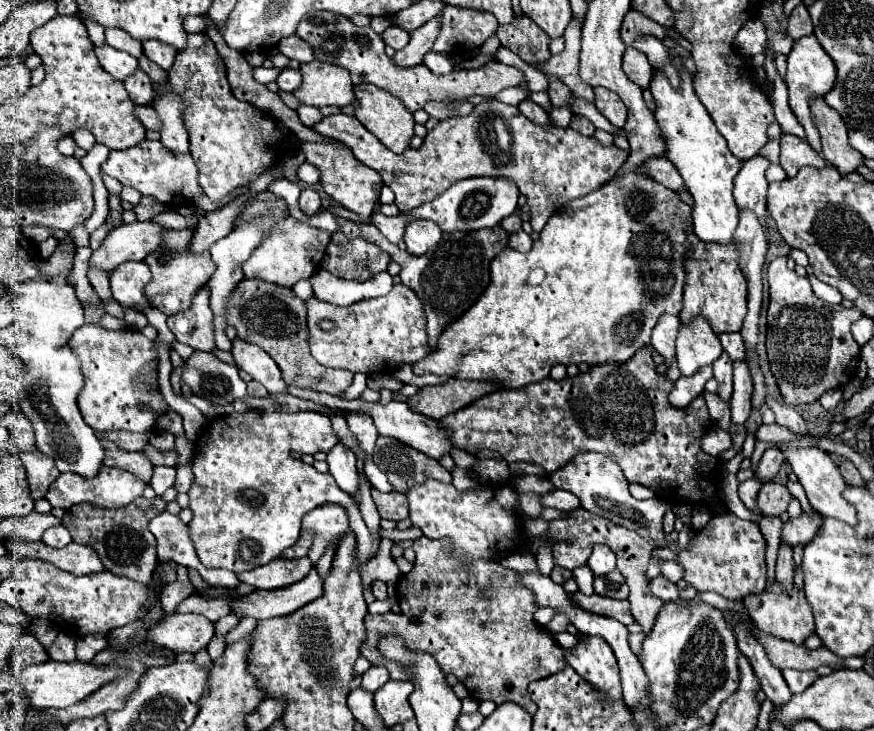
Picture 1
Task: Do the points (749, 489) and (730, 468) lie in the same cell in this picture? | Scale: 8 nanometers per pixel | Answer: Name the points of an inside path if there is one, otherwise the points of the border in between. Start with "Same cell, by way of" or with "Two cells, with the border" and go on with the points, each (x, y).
Two cells, with the border (740, 483), (739, 498), (741, 498), (741, 500), (743, 501), (745, 508), (747, 508), (747, 510), (750, 510), (753, 514), (761, 515)

